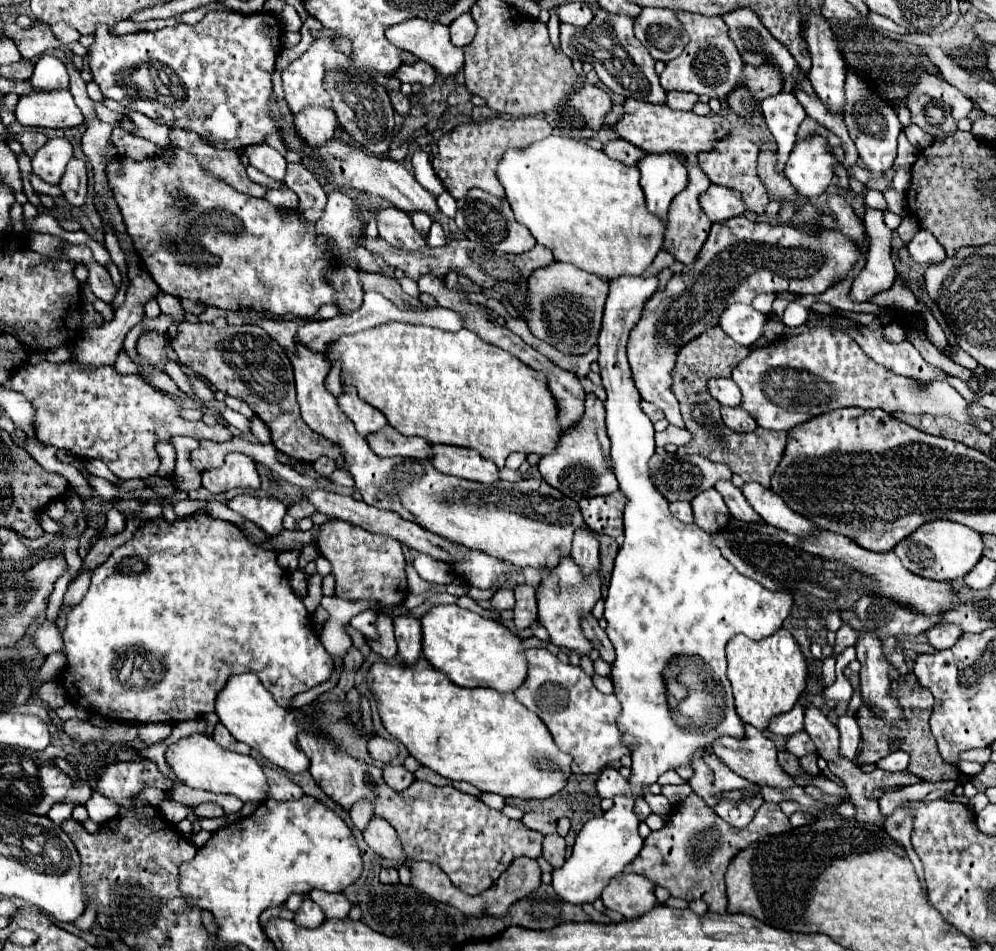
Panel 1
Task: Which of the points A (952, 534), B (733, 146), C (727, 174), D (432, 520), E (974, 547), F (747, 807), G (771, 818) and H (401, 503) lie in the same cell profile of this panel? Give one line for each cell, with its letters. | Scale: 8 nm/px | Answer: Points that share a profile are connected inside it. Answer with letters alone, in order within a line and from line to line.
A E
B C
D H
F
G

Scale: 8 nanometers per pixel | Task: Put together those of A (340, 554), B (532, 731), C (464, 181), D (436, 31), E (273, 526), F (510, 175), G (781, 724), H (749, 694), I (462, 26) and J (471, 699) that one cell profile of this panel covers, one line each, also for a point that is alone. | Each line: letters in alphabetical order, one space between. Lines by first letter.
A
B J
C
D
E
F
G
H
I

